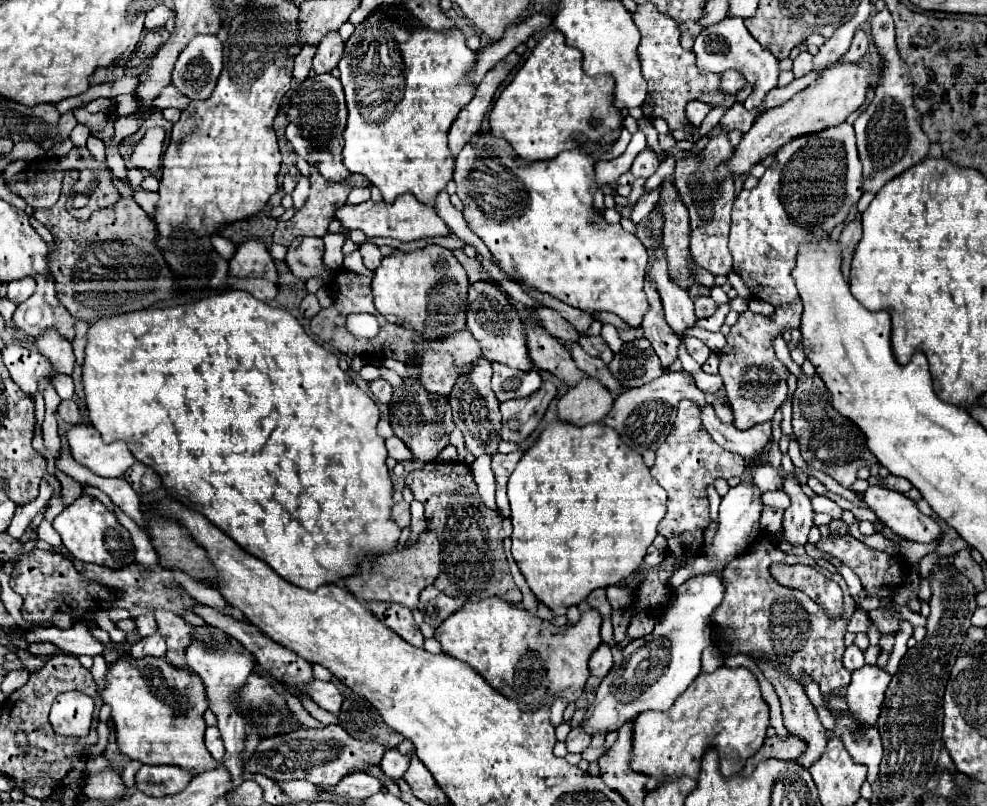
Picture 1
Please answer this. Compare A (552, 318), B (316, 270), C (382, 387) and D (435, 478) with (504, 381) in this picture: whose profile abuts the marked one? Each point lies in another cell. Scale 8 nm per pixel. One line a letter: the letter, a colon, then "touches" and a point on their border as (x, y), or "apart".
A: apart
B: apart
C: apart
D: apart

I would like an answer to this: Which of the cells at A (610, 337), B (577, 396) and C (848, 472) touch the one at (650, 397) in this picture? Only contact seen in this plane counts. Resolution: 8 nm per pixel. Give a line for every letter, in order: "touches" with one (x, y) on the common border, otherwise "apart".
A: apart
B: touches (609, 410)
C: apart

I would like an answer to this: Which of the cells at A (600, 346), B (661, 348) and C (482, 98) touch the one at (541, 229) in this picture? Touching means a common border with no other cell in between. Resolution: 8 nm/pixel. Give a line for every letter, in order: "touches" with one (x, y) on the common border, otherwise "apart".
A: apart
B: touches (648, 302)
C: touches (466, 143)

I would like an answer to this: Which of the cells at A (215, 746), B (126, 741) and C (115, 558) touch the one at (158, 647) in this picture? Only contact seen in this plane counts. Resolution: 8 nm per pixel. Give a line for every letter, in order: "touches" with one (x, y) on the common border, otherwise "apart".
A: apart
B: touches (145, 655)
C: apart

